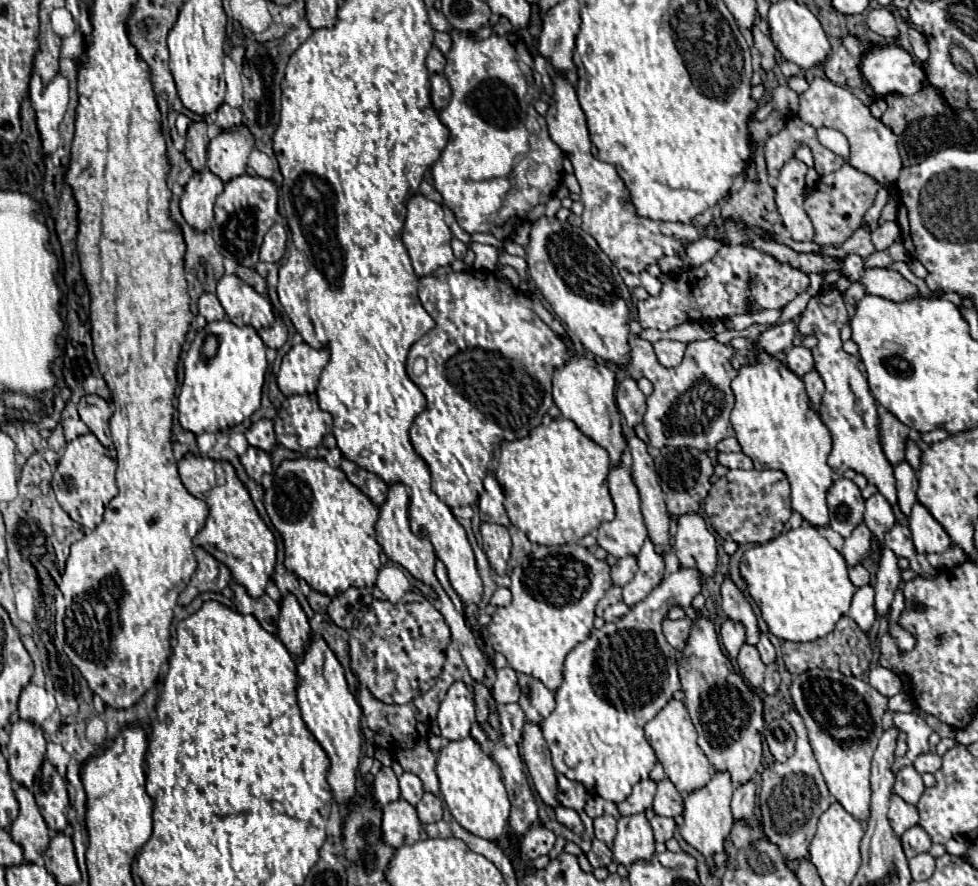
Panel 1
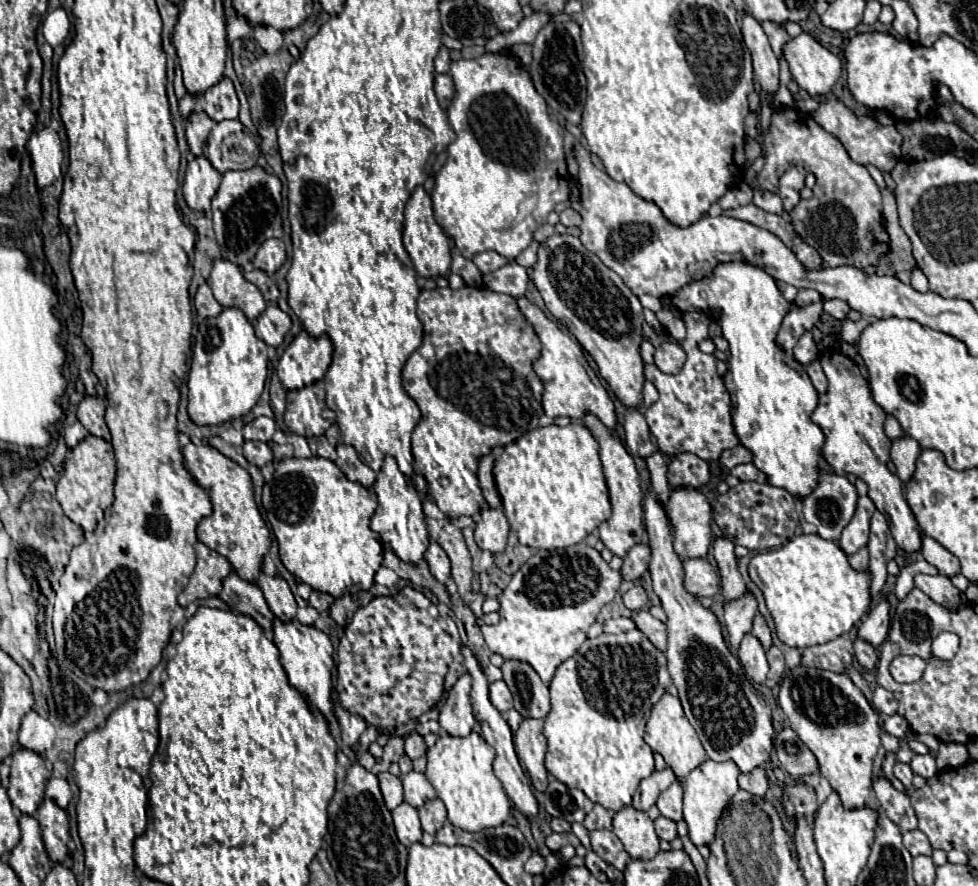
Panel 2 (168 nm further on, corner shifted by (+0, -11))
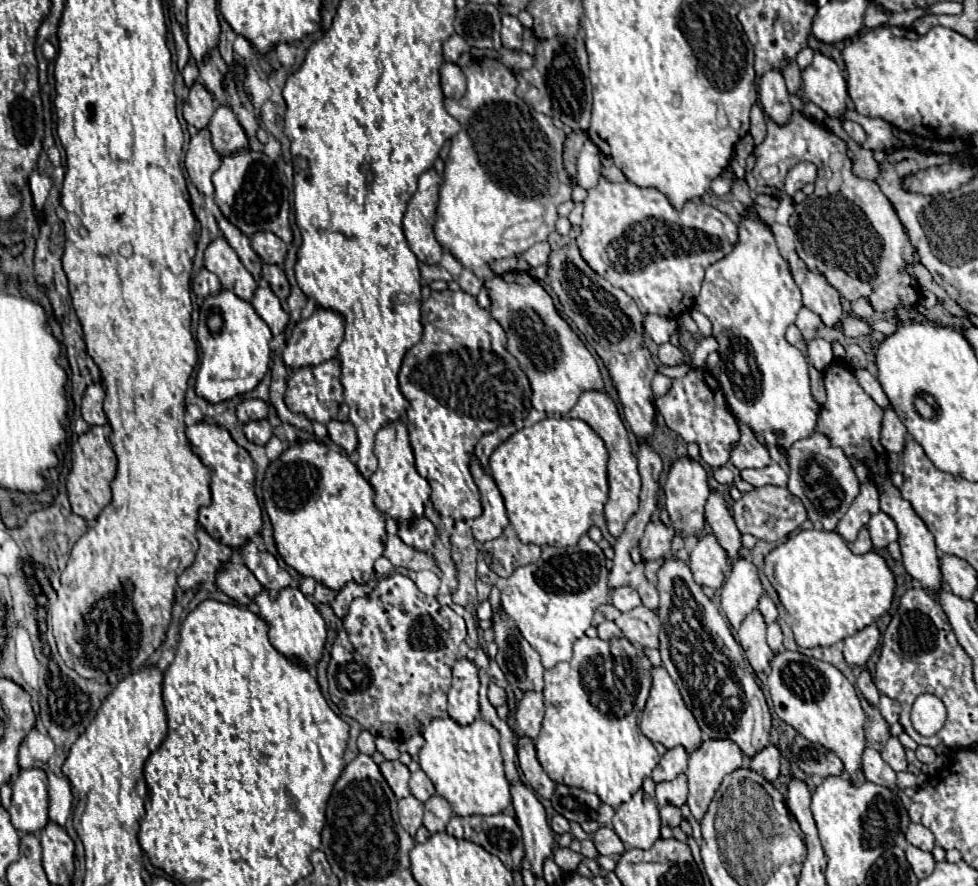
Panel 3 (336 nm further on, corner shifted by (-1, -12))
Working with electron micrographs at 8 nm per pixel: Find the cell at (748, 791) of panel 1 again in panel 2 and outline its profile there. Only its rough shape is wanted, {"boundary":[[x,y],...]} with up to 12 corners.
{"boundary":[[755,768],[739,776],[739,788],[763,798],[765,770]]}

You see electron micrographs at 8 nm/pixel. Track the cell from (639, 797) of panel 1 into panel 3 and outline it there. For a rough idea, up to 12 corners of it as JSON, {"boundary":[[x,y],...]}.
{"boundary":[[668,749],[652,771],[654,783],[688,769],[688,751]]}

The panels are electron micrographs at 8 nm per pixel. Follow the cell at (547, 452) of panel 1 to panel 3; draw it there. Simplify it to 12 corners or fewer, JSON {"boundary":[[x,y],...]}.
{"boundary":[[546,417],[488,459],[522,543],[570,547],[608,499],[608,451]]}

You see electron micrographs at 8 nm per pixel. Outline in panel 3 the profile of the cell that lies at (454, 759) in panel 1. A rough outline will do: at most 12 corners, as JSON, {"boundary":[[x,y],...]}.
{"boundary":[[434,719],[420,767],[456,815],[510,805],[500,733]]}

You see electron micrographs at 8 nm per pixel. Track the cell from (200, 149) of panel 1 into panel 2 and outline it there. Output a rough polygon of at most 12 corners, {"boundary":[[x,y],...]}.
{"boundary":[[191,114],[185,122],[193,156],[203,148],[213,128],[207,114]]}

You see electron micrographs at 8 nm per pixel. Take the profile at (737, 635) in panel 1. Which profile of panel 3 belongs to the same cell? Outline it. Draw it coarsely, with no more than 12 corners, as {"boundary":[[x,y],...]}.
{"boundary":[[738,557],[722,585],[734,629],[758,607],[764,587],[750,557]]}

